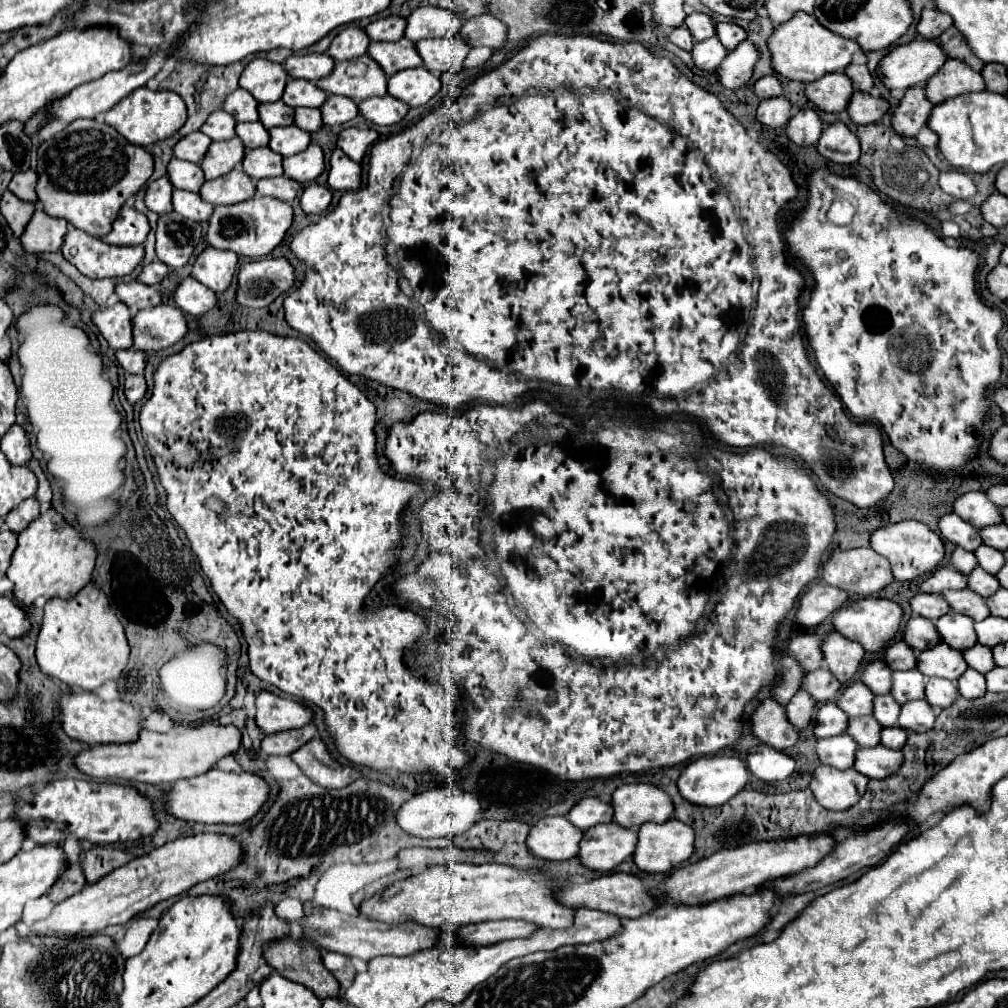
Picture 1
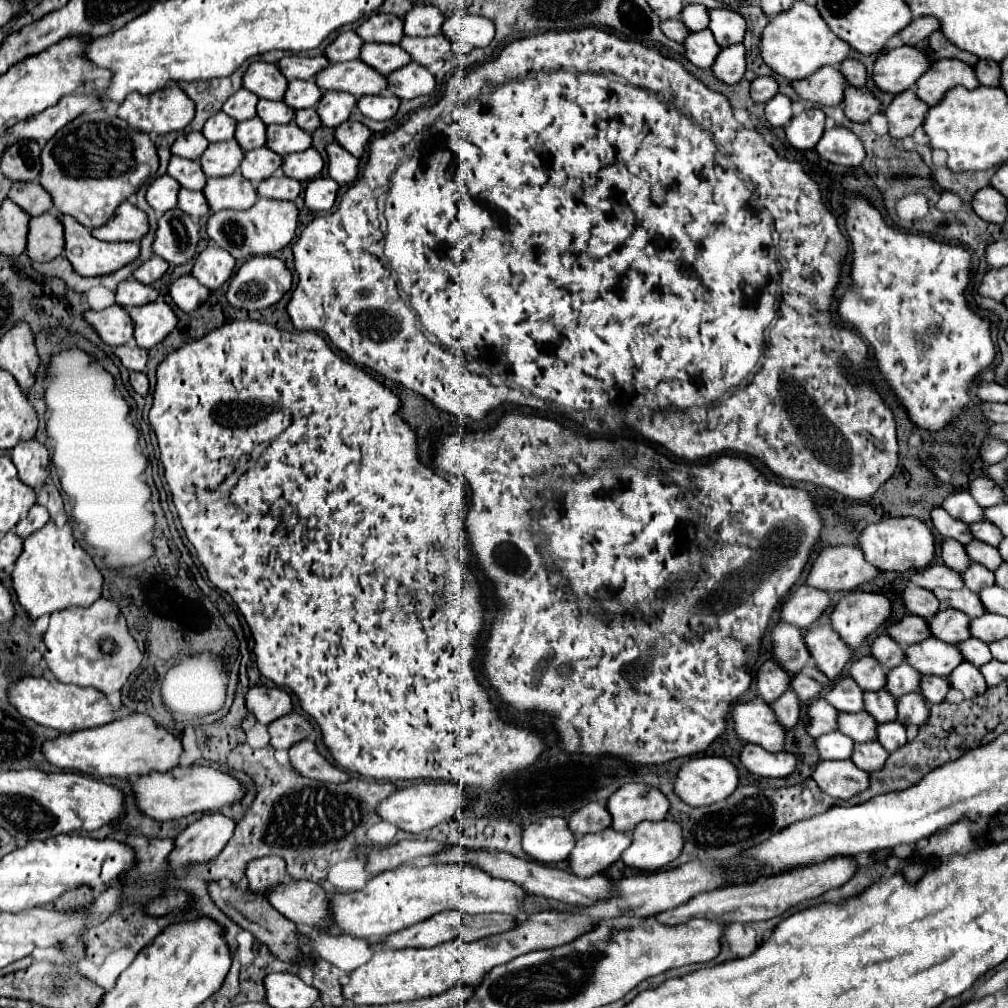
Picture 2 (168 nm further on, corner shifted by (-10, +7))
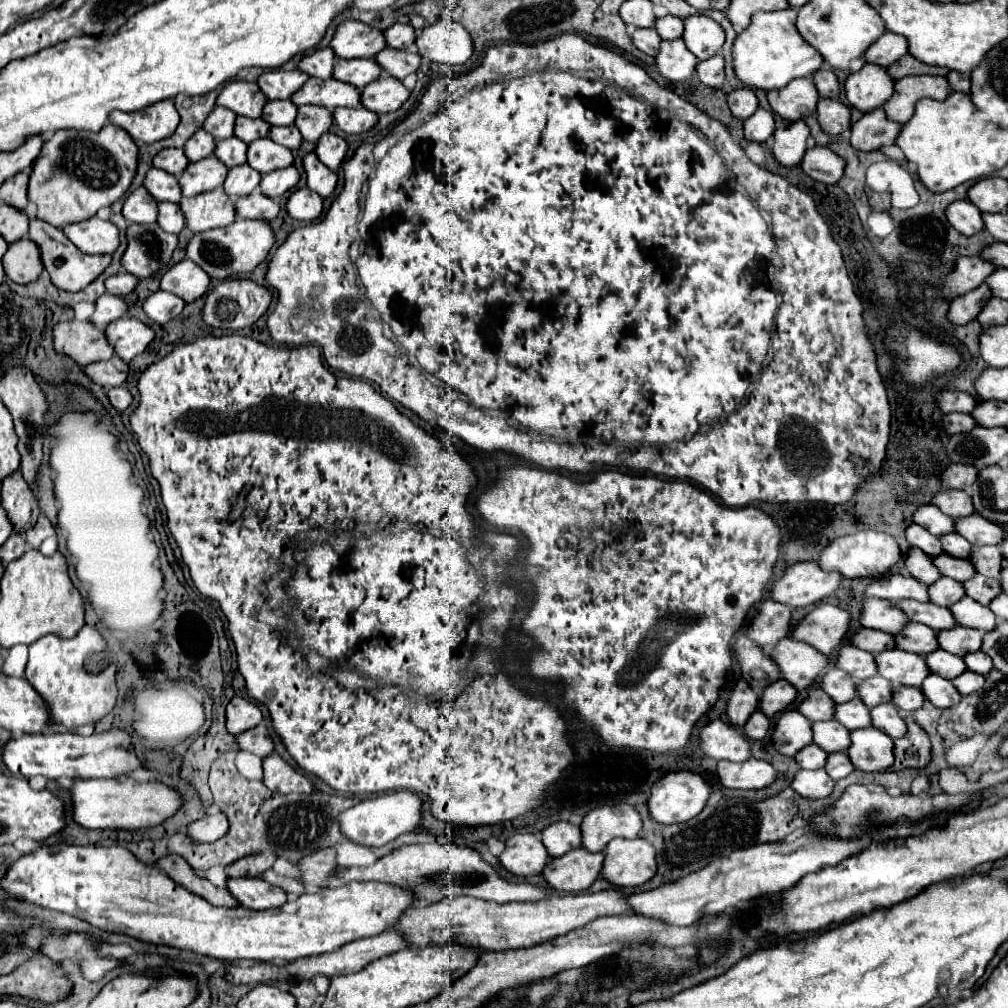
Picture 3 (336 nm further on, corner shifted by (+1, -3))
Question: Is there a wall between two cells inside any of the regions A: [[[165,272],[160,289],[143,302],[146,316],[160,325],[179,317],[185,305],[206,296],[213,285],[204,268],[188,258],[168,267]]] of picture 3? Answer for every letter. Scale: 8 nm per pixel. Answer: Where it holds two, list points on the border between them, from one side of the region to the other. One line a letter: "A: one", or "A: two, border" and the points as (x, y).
A: two, border (160, 289), (173, 292), (186, 304)

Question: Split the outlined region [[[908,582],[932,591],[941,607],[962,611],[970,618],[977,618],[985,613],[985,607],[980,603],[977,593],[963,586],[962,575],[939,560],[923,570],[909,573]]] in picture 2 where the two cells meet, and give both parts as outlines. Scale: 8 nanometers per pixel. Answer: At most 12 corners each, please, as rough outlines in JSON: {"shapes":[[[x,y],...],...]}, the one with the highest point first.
{"shapes":[[[939,560],[909,573],[908,582],[932,592],[963,588],[962,575]],[[964,586],[936,588],[941,607],[962,611],[970,618],[985,613],[977,593]]]}

